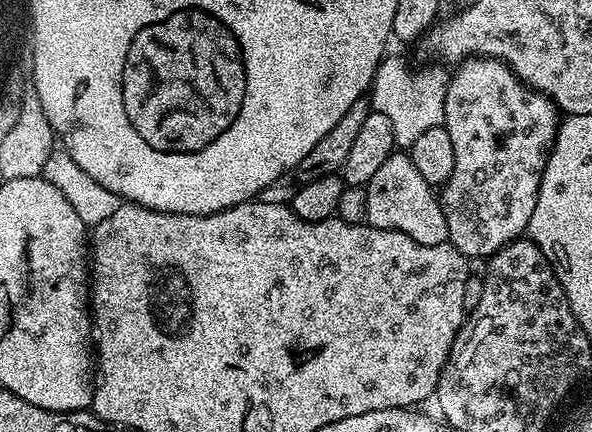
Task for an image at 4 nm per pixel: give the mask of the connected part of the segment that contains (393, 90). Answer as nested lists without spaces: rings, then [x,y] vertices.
[[[386,55],[377,68],[369,89],[369,104],[372,111],[385,114],[385,118],[389,118],[396,145],[409,148],[419,135],[443,124],[450,75],[439,64],[413,70],[405,61],[391,55]]]

